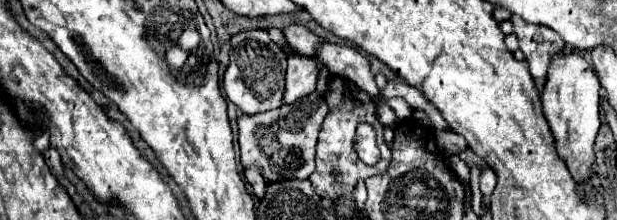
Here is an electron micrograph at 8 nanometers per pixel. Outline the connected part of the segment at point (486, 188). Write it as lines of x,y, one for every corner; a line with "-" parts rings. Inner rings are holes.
487,167
487,169
481,173
481,193
483,193
485,197
489,197
489,195
493,193
495,185
497,185
497,175
495,175
493,169

